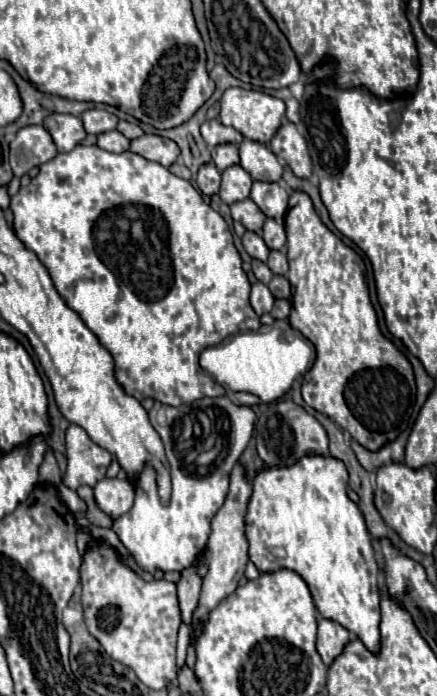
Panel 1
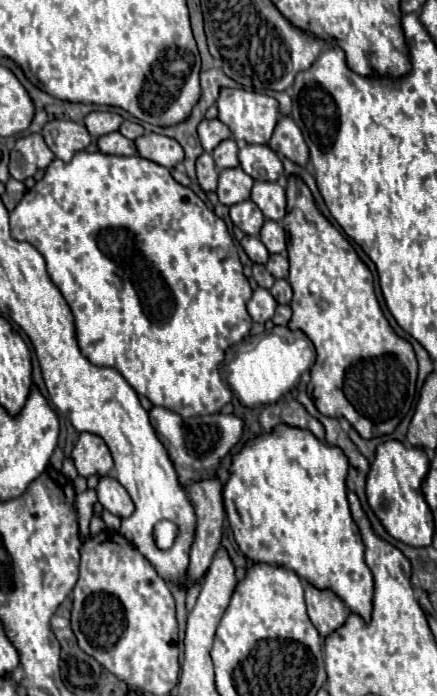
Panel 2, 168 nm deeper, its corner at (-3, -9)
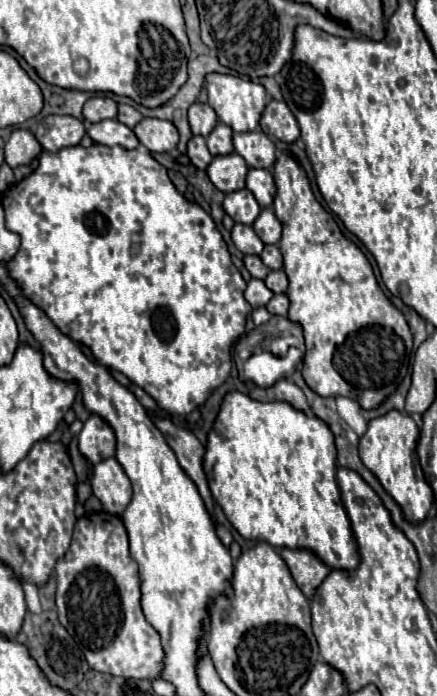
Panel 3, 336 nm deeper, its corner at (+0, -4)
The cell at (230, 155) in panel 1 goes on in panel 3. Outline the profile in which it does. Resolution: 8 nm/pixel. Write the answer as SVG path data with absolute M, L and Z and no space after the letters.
M217 123L217 127L207 137L207 147L209 147L211 155L229 155L229 153L233 153L231 137L233 137L233 131L229 127L225 127L225 123Z

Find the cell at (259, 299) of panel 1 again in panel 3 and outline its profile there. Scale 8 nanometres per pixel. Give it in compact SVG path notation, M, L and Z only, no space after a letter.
M251 279L247 283L247 289L245 289L245 301L257 309L257 307L265 307L269 303L269 299L273 297L273 291L267 289L267 285L261 281L261 279Z

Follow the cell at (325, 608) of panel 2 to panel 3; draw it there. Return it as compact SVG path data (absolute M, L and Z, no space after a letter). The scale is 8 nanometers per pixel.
M281 547L279 553L285 559L287 567L291 569L291 575L299 589L305 593L307 599L311 599L315 587L319 587L321 581L329 575L331 571L329 565L321 563L321 559L317 559L317 555L313 555L313 551L309 549Z

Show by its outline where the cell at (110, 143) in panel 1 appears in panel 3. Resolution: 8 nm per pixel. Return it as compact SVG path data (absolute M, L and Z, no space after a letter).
M105 119L101 123L93 123L87 127L87 135L101 145L113 147L125 147L125 149L137 149L139 147L139 139L135 137L133 129L129 129L127 125L115 121L115 119Z

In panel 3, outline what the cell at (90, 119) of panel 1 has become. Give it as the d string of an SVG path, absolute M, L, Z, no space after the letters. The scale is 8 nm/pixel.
M91 97L83 107L83 117L89 123L113 119L117 115L117 103L111 97Z

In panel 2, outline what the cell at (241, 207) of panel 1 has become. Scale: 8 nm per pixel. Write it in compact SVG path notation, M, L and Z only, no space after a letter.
M252 200L230 206L230 220L234 222L234 226L256 238L260 236L260 228L264 226L264 214Z

